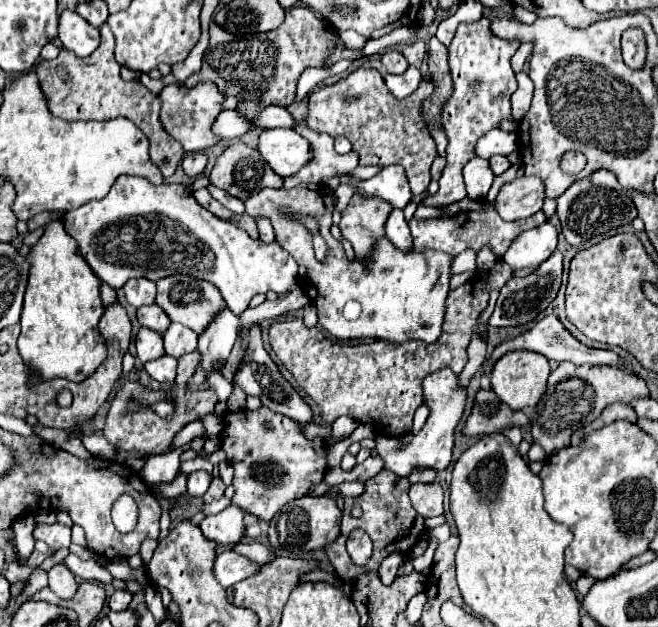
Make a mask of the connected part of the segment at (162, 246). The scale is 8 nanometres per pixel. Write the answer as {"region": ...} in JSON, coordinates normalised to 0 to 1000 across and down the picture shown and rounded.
{"region":[[[181,281],[157,319],[138,319],[117,335],[105,335],[96,344],[96,357],[99,367],[117,383],[120,402],[135,418],[141,434],[175,463],[187,459],[196,443],[217,440],[239,450],[251,440],[287,437],[327,453],[339,469],[345,491],[354,501],[366,501],[378,488],[378,478],[394,466],[415,463],[421,469],[436,469],[454,456],[451,418],[439,402],[433,402],[421,386],[403,389],[397,383],[384,383],[372,367],[324,344],[299,325],[293,309],[287,309],[278,293],[233,297],[208,281]]]}

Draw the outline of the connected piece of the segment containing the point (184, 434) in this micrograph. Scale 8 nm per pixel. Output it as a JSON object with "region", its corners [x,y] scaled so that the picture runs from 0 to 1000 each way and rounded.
{"region":[[[290,673],[290,676],[284,676],[281,683],[275,683],[275,689],[269,689],[269,695],[263,699],[263,715],[260,718],[266,718],[266,715],[272,715],[272,711],[278,711],[278,708],[287,708],[296,695],[309,695],[312,692],[312,686],[309,686],[309,676],[305,673]]]}

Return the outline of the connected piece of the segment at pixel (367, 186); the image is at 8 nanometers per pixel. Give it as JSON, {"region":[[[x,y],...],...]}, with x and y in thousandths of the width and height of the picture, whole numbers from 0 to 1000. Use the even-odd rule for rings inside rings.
{"region":[[[588,265],[573,281],[561,287],[546,287],[540,281],[518,281],[515,293],[530,293],[549,313],[573,313],[588,319],[597,332],[616,332],[625,319],[625,303],[619,293],[616,271],[609,265]]]}

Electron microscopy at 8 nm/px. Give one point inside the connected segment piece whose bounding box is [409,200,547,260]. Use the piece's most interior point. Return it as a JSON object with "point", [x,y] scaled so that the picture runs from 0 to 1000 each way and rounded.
{"point":[688,373]}

